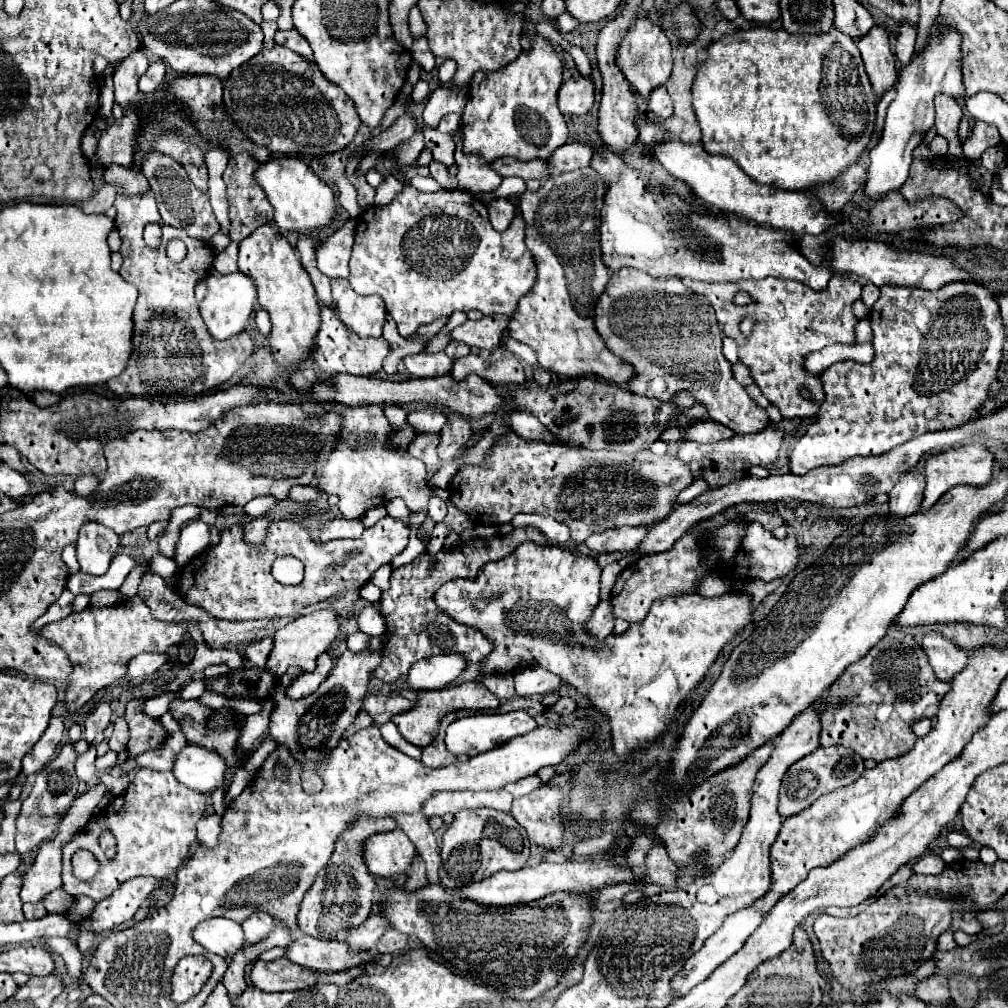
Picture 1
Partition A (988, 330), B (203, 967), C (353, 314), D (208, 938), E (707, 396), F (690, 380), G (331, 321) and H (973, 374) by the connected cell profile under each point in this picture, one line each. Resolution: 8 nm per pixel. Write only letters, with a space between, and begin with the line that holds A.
A H
B
C
D
E F
G

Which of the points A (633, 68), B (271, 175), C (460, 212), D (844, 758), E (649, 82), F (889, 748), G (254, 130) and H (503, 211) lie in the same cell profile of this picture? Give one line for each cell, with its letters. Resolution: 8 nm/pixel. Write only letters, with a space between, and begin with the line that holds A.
A E
B
C
D
F
G
H

